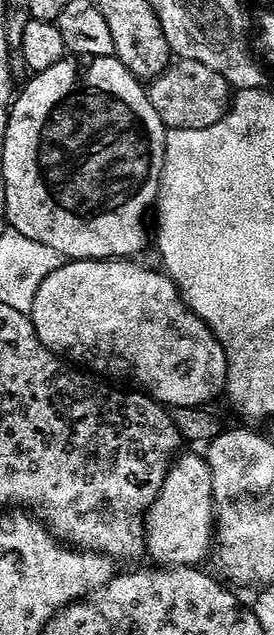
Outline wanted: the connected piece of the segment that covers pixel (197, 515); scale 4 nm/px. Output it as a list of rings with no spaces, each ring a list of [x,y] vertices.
[[[183,455],[167,468],[167,476],[145,516],[145,551],[159,565],[186,567],[202,564],[211,547],[211,526],[215,515],[211,512],[211,474],[206,458]]]

